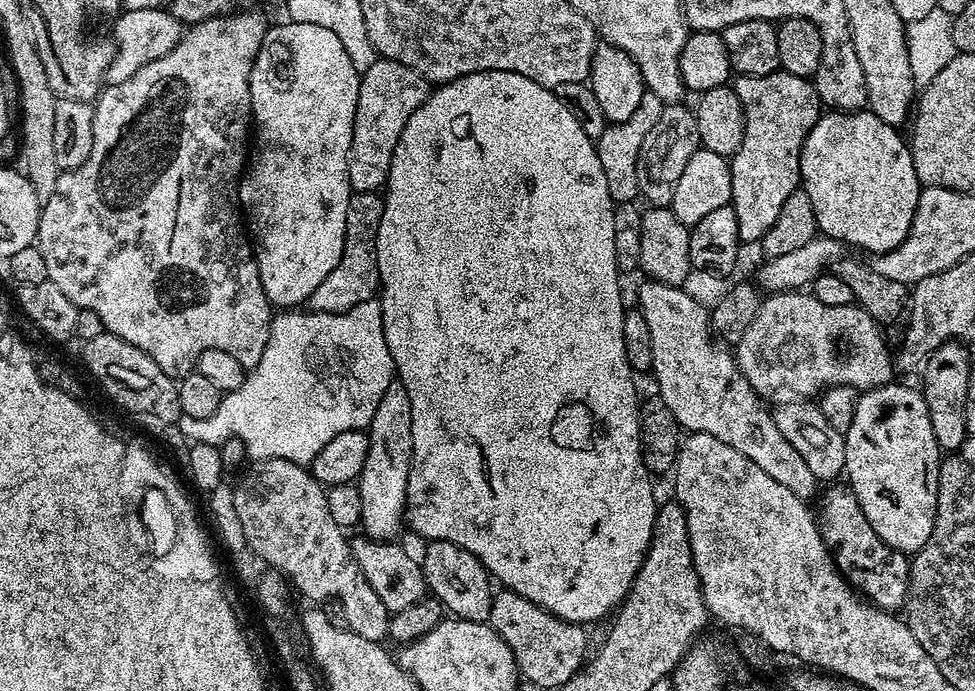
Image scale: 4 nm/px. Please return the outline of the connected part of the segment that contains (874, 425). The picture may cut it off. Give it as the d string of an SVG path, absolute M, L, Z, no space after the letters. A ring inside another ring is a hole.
M895 382L861 391L856 401L854 422L850 422L850 430L844 433L844 445L847 487L856 495L858 506L862 514L866 514L870 526L874 526L874 534L878 534L880 541L894 552L919 552L922 546L926 546L934 526L942 463L942 453L934 438L934 426L930 426L930 414L926 410L923 391L916 389L915 392Z

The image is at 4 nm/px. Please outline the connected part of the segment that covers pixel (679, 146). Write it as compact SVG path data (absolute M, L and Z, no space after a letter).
M668 102L665 103L662 114L658 114L658 123L654 126L654 130L650 130L650 134L646 134L646 142L642 142L642 150L638 150L638 190L640 196L643 199L648 199L647 202L651 207L654 208L667 208L671 205L672 199L674 198L674 186L678 186L678 178L682 178L682 170L686 170L686 162L690 162L690 158L694 158L694 154L698 149L702 147L700 143L700 135L698 134L698 122L696 121L696 113L691 107L688 108L684 105L684 102Z

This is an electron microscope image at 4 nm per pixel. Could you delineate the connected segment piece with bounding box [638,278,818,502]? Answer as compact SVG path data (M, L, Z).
M651 278L643 282L638 308L644 313L646 326L650 326L651 375L656 376L659 400L670 406L670 414L674 414L681 429L705 432L718 438L718 442L726 442L726 446L734 446L738 454L746 454L754 466L766 470L790 494L811 501L811 496L817 495L816 476L810 474L802 454L782 438L772 412L764 409L767 407L740 373L737 357L723 343L714 342L709 309L704 309L683 287L660 284Z

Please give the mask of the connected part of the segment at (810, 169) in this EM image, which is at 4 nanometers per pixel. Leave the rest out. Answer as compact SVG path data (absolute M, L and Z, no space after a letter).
M828 110L808 131L800 151L800 183L802 191L814 206L816 227L825 236L832 236L845 246L853 244L867 254L889 252L906 238L914 220L914 210L922 185L914 170L912 149L891 124L882 122L870 110L841 112Z

